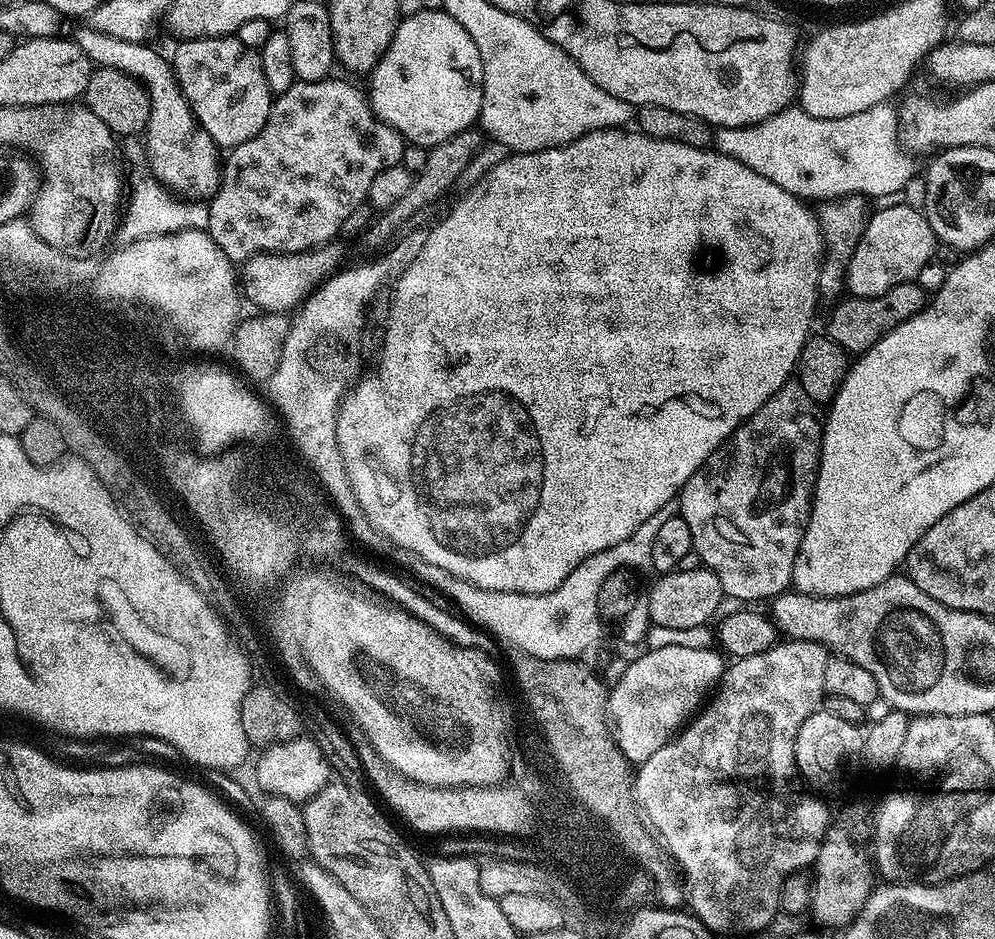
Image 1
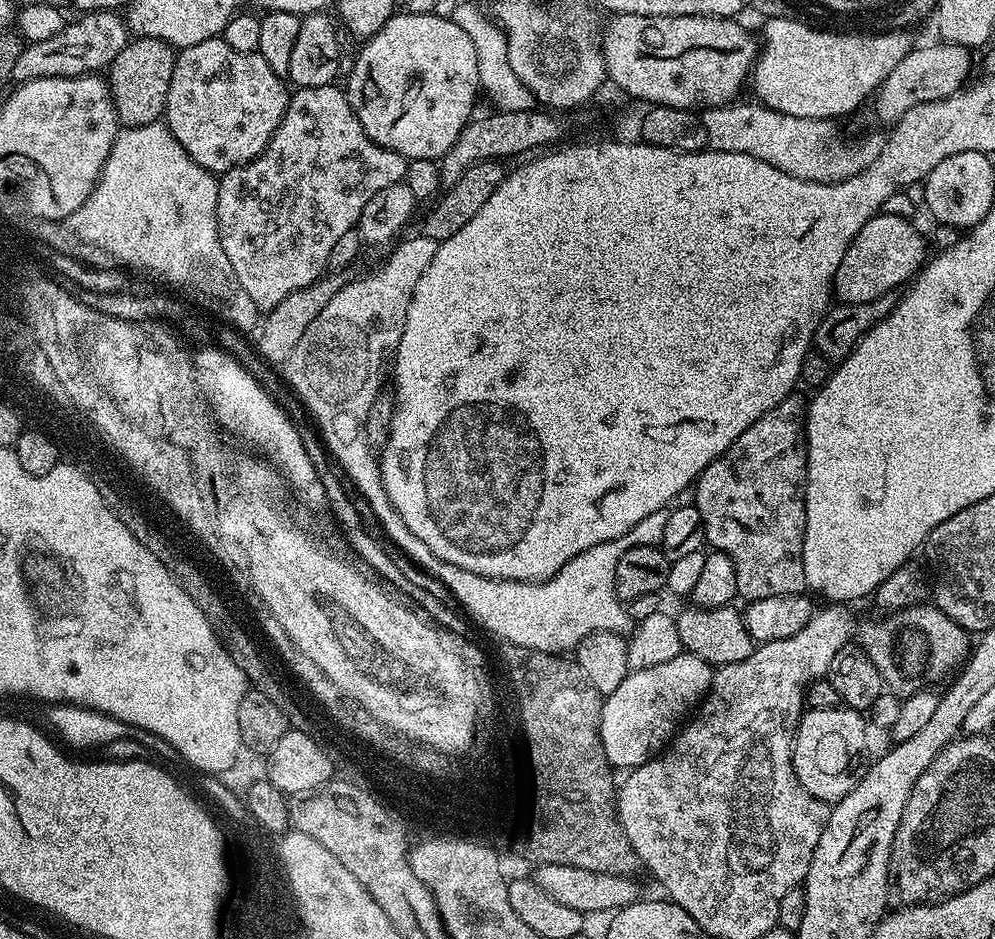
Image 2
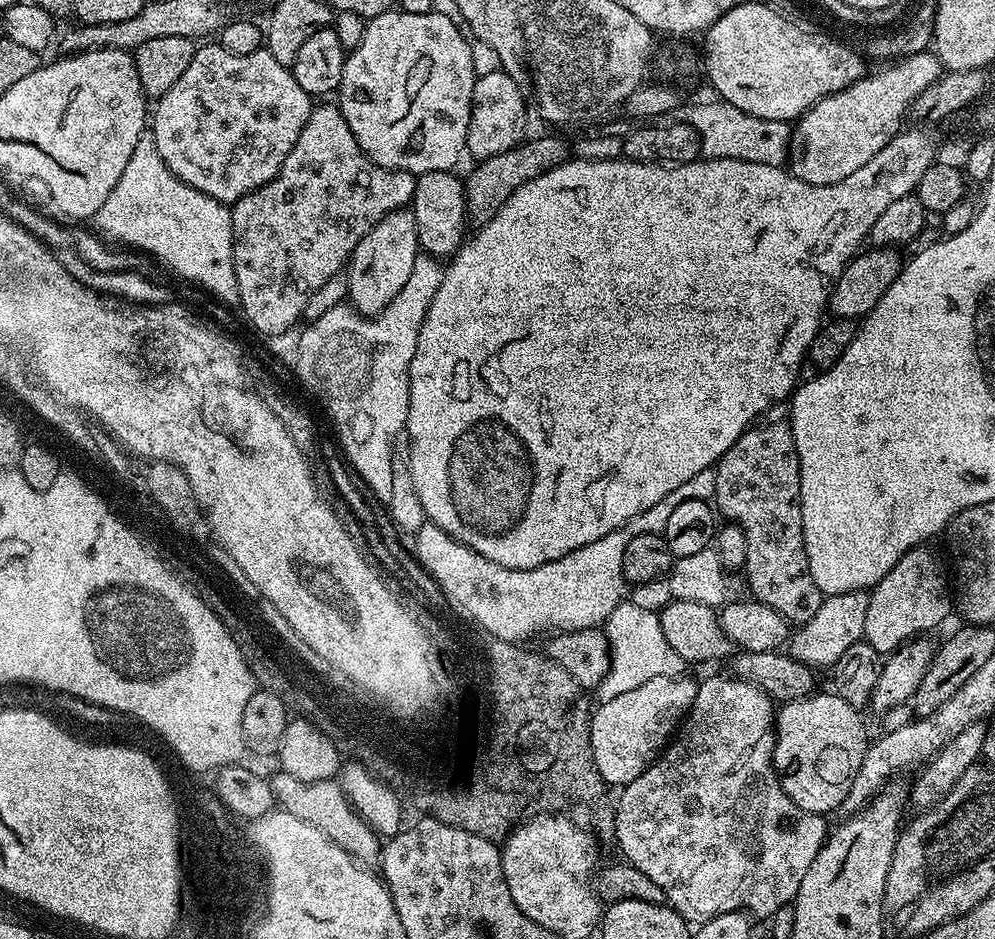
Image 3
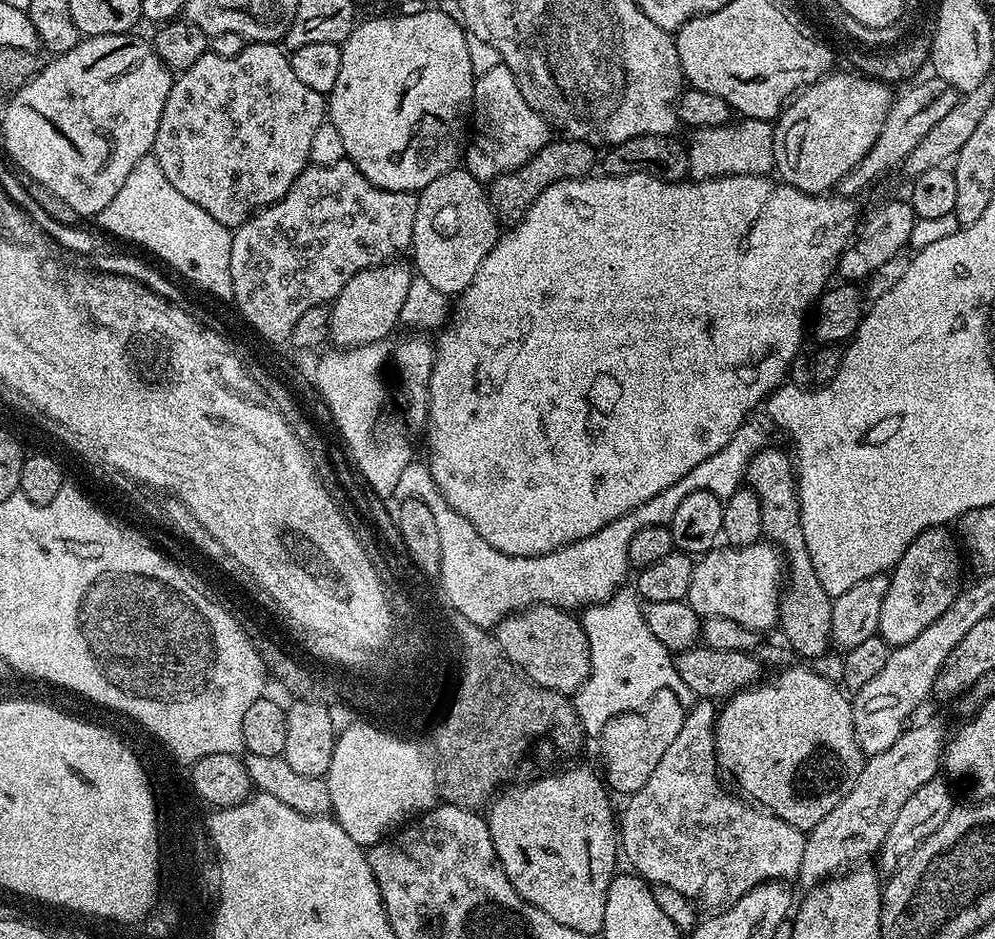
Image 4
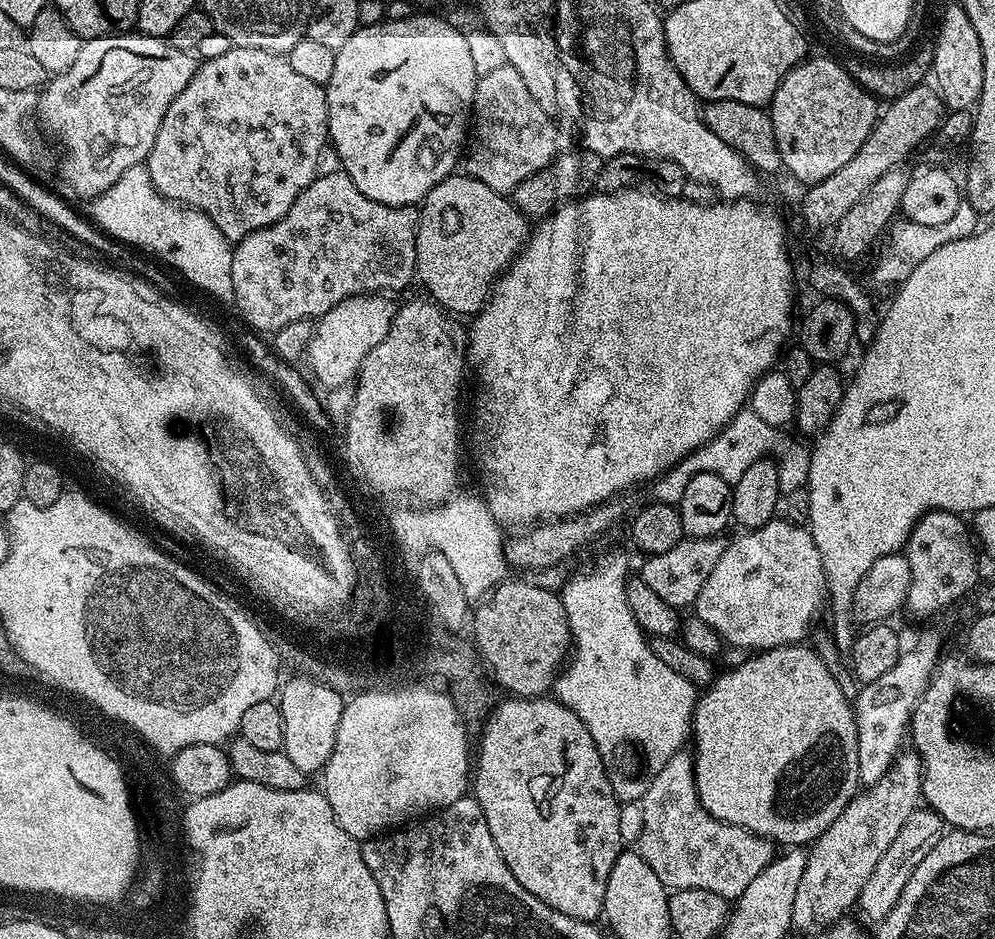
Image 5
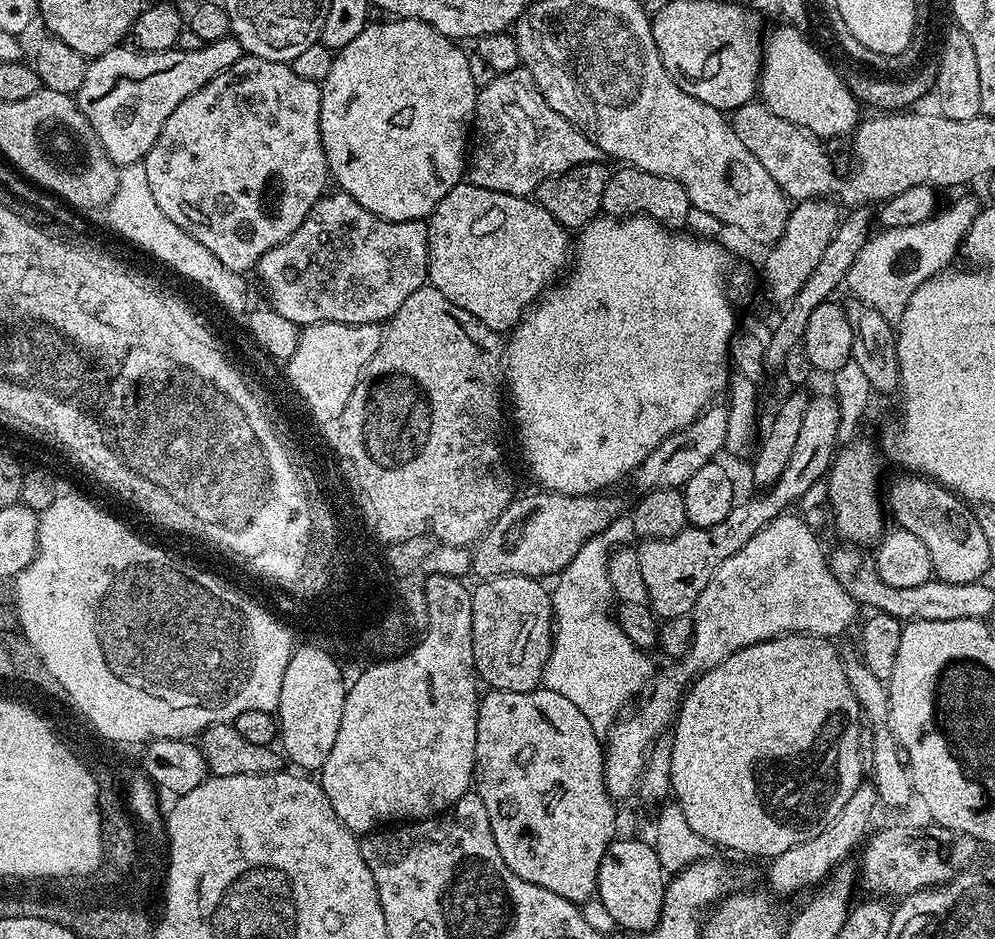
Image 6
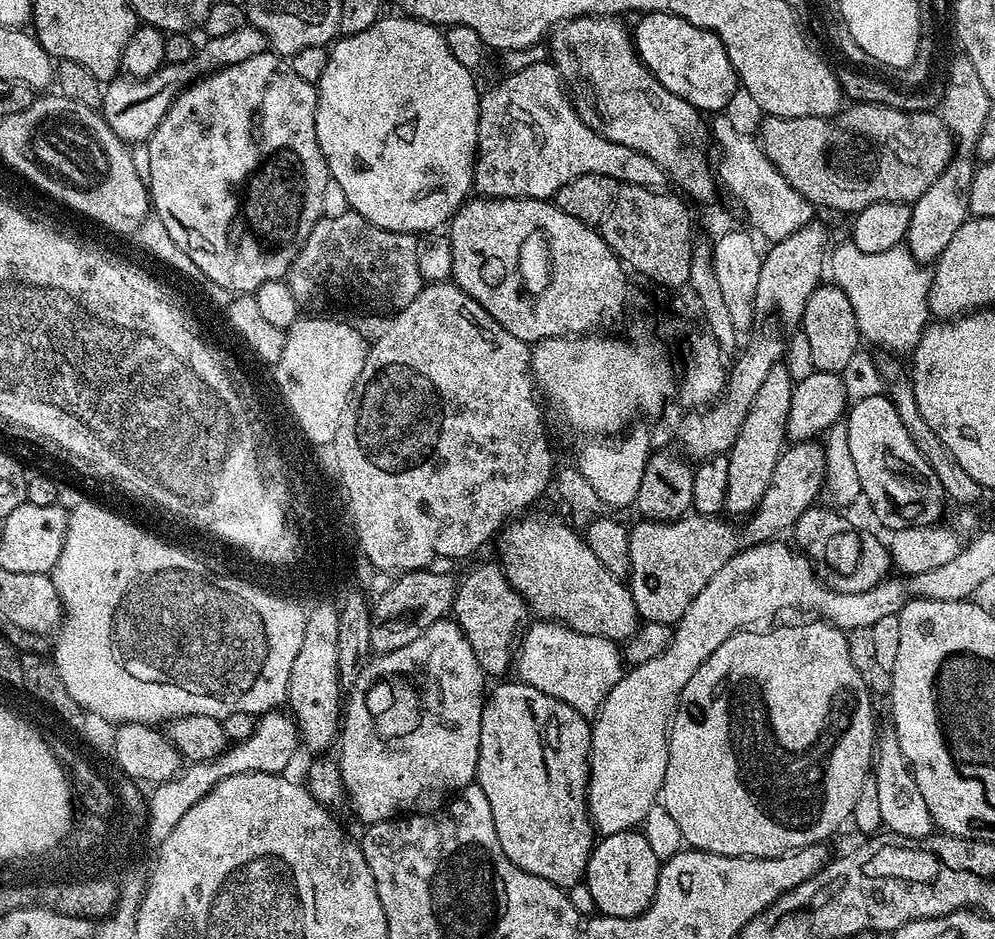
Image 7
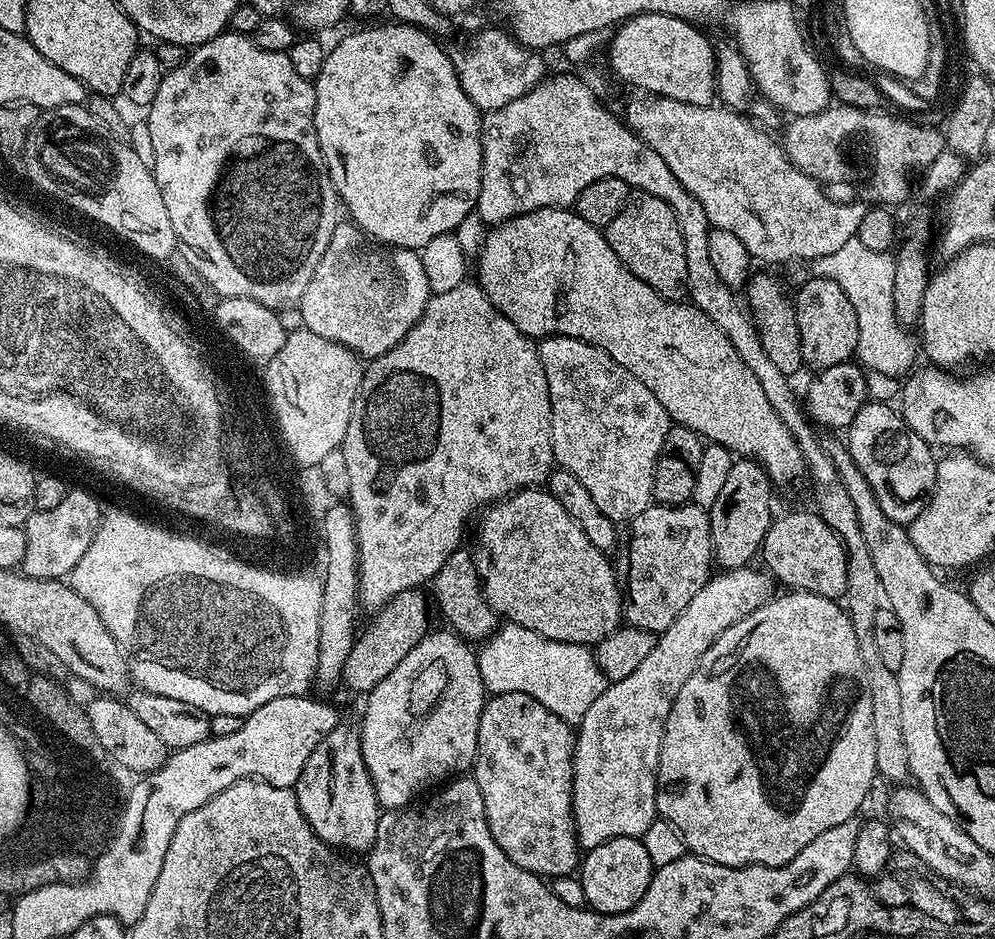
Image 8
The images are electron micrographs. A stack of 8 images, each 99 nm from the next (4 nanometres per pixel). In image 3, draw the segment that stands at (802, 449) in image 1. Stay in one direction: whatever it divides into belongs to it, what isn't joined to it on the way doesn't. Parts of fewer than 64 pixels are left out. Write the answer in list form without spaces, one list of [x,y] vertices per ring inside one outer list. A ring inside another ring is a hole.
[[[757,423],[755,426],[749,428],[748,431],[743,432],[738,438],[738,442],[734,442],[734,446],[730,446],[730,450],[726,450],[726,454],[714,465],[716,474],[714,508],[725,521],[737,524],[742,530],[742,534],[746,534],[746,562],[744,563],[742,572],[743,575],[748,575],[748,588],[752,591],[749,592],[751,599],[762,602],[774,610],[778,610],[778,614],[782,614],[782,618],[786,618],[789,625],[799,626],[810,622],[810,618],[814,618],[814,614],[818,614],[822,599],[821,588],[816,585],[808,569],[808,559],[806,558],[806,550],[804,549],[804,527],[802,526],[802,506],[800,505],[800,459],[798,458],[798,450],[794,446],[794,434],[792,433],[791,423],[763,423]]]

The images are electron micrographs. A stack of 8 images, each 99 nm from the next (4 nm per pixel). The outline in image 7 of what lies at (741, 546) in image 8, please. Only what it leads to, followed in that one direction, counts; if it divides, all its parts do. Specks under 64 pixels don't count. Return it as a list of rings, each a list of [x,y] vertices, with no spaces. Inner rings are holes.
[[[781,362],[770,366],[770,374],[766,374],[762,386],[758,386],[758,394],[754,394],[754,402],[742,422],[742,430],[738,430],[738,438],[734,438],[732,447],[726,453],[730,474],[726,481],[724,512],[729,517],[751,516],[752,511],[762,502],[766,486],[770,486],[770,474],[774,474],[774,466],[778,466],[778,458],[788,440],[792,385],[793,380],[787,372],[787,366]]]

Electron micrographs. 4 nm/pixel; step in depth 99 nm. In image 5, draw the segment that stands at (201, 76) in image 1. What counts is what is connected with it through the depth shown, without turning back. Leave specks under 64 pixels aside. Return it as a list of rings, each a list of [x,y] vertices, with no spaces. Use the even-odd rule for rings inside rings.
[[[233,46],[230,50],[226,50],[226,54],[221,54],[218,58],[210,58],[209,60],[203,61],[203,63],[197,67],[194,78],[190,78],[190,82],[186,82],[186,90],[182,90],[182,94],[178,94],[178,98],[174,98],[174,102],[170,102],[170,110],[166,110],[166,118],[162,118],[162,126],[158,126],[158,138],[154,138],[154,146],[148,155],[146,167],[150,174],[150,178],[154,182],[154,186],[165,198],[168,200],[174,200],[177,204],[183,204],[189,208],[194,208],[198,212],[204,212],[214,222],[214,226],[218,226],[218,230],[222,230],[222,234],[228,241],[239,242],[245,240],[251,232],[257,232],[259,228],[265,228],[274,222],[278,222],[286,214],[286,210],[290,210],[290,206],[294,206],[294,198],[298,198],[298,194],[302,194],[302,190],[306,190],[306,186],[310,186],[310,182],[316,179],[318,173],[321,171],[320,155],[324,152],[324,144],[326,148],[328,143],[327,91],[325,91],[321,85],[310,82],[305,76],[296,73],[296,71],[290,67],[287,55],[278,52],[271,52],[270,50],[254,50],[253,48],[238,48]]]

